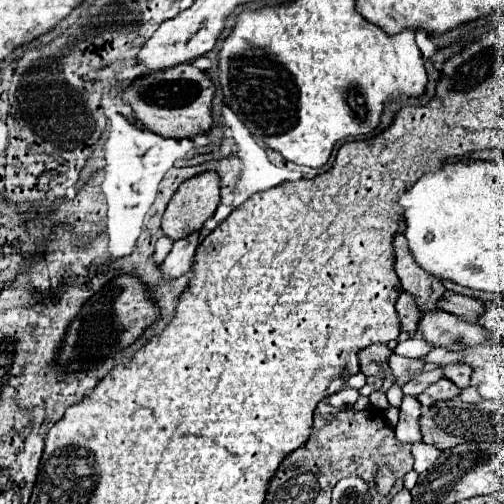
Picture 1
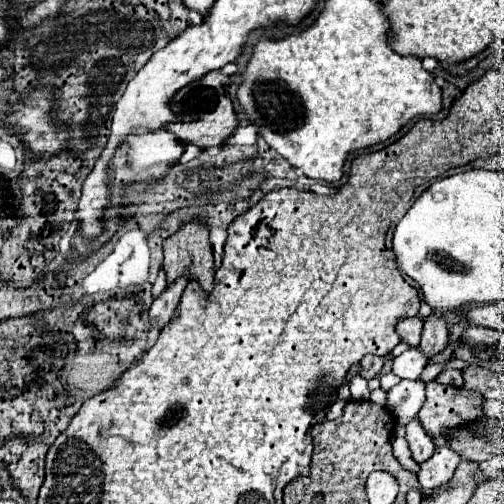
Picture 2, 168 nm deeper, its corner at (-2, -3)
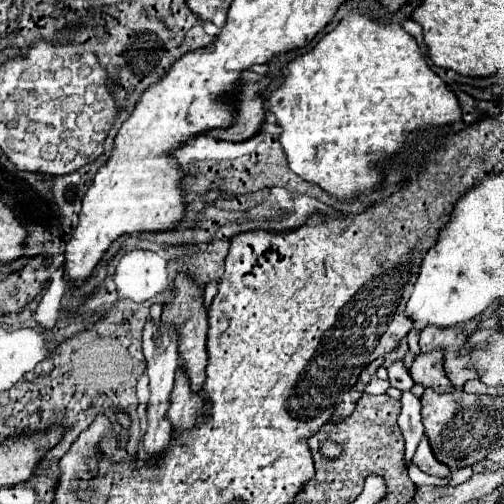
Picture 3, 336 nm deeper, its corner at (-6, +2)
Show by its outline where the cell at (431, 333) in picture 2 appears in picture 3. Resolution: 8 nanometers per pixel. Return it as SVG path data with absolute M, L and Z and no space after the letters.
M440 347L434 351L428 351L428 353L420 353L410 367L410 377L416 383L422 383L424 387L432 387L432 389L444 393L452 385L446 379L442 365L444 365L444 351Z

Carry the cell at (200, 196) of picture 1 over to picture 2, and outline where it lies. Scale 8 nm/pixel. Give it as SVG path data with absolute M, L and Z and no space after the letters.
M190 222L164 242L164 272L168 286L180 276L198 282L206 294L212 290L214 260L208 228L202 222Z

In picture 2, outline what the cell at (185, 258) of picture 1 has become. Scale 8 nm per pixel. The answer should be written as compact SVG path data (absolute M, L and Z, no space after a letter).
M176 284L174 288L166 288L160 298L156 298L148 310L150 318L150 330L160 332L166 324L170 324L178 316L178 304L180 296L184 292L186 284Z

